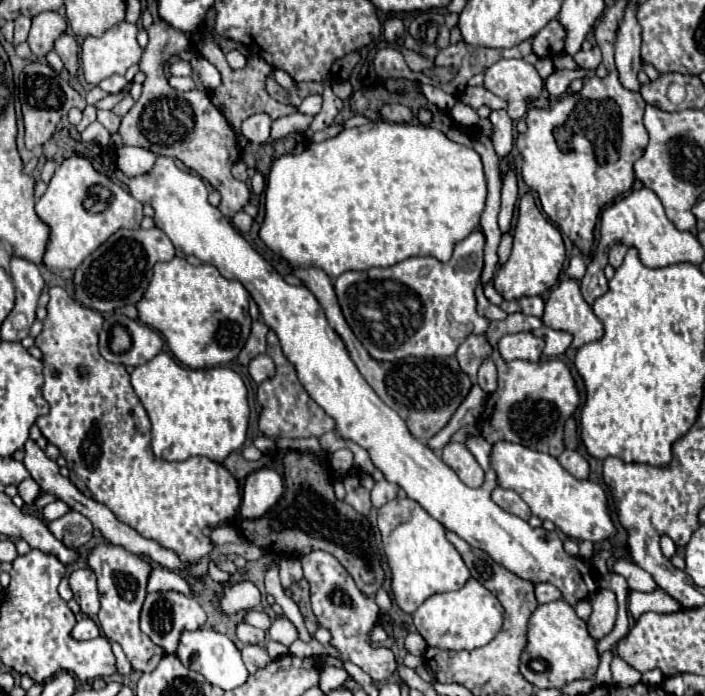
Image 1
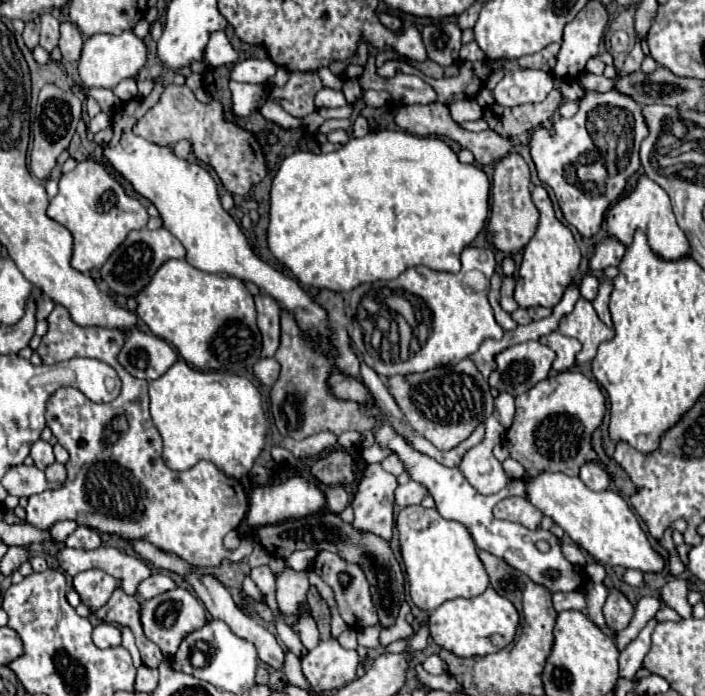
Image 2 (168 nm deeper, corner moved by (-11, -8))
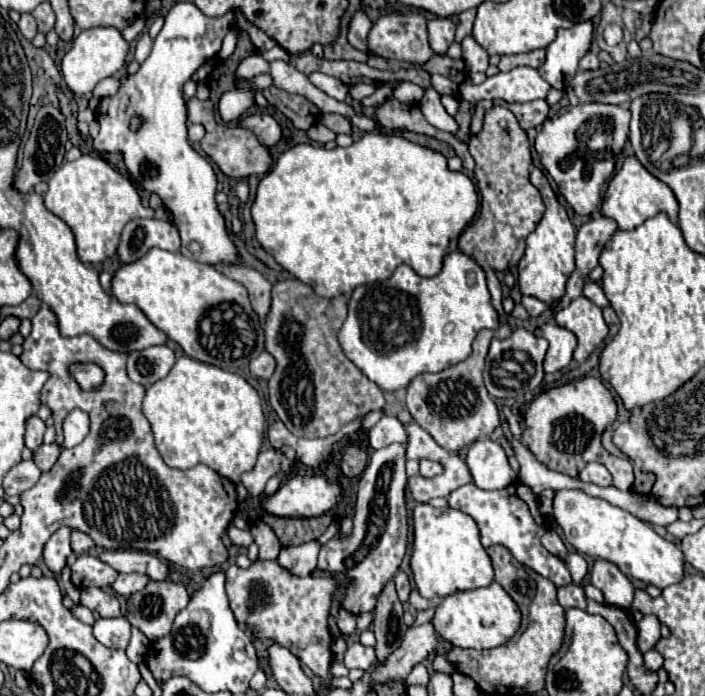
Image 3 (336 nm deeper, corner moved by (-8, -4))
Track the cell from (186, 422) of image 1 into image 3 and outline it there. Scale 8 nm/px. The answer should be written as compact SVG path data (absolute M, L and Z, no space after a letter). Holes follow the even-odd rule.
M186 355L174 363L174 367L164 379L156 381L146 391L142 409L152 425L156 447L168 467L190 469L198 463L204 463L218 475L234 481L236 485L240 483L240 475L254 467L262 441L265 439L267 422L256 389L236 373L196 361Z

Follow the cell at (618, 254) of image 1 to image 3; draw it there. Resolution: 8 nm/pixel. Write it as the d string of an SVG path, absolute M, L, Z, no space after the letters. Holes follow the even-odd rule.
M604 215L588 219L588 223L584 223L580 227L580 237L576 235L576 269L568 277L566 293L560 299L560 303L554 307L554 311L560 311L560 309L568 307L568 303L572 299L582 295L584 281L588 279L590 271L594 267L598 267L600 251L604 249L604 245L608 243L608 239L612 239L612 235L616 231L618 231L618 225L612 219L604 217Z

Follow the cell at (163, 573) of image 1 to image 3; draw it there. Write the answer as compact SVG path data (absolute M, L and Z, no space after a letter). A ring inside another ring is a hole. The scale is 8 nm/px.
M120 573L112 585L112 589L120 595L132 595L136 591L142 591L148 585L148 577L146 575L136 575L136 573Z

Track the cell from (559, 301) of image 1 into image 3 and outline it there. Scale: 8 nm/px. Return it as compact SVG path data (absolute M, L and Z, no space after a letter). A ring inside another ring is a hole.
M584 295L574 299L566 309L558 311L556 323L564 329L570 329L578 337L578 347L574 351L574 359L578 363L584 363L608 335L608 325L602 319L602 309Z

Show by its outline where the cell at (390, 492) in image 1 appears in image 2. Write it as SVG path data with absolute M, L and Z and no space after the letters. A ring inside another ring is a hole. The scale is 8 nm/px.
M409 481L407 485L399 485L395 491L395 503L399 507L407 507L407 505L417 505L421 503L421 499L429 495L425 485L417 483L417 481Z

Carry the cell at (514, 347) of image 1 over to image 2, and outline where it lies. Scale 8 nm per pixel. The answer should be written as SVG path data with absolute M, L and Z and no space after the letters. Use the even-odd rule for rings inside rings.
M539 341L511 345L495 355L497 369L489 375L491 389L499 393L523 395L539 381L547 379L555 353Z

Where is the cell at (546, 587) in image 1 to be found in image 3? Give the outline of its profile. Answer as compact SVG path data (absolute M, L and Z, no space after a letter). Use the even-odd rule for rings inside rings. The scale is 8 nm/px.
M570 583L568 587L560 587L560 589L558 589L558 603L560 603L564 609L570 609L570 607L586 609L584 587L578 587L578 585L574 585L574 583Z

